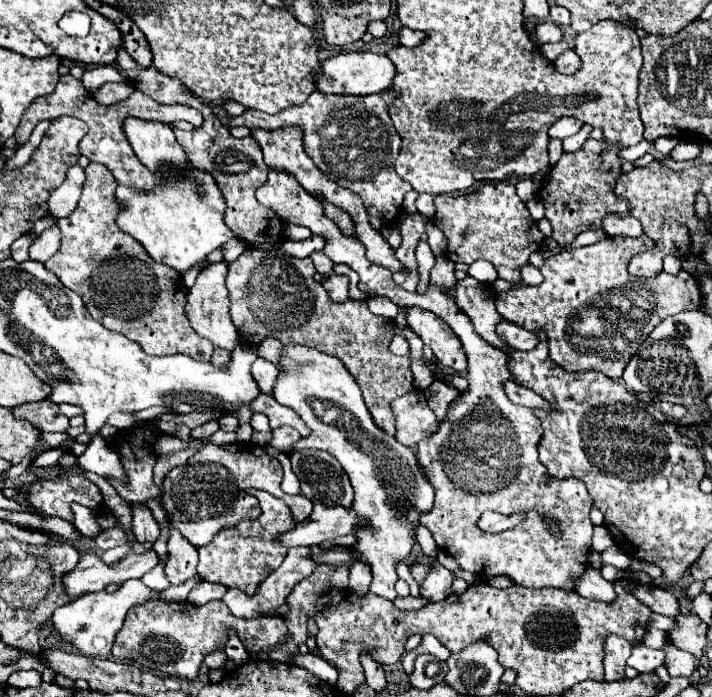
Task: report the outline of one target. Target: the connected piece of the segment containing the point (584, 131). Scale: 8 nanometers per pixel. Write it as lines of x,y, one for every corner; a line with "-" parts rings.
583,125
581,131
579,131
575,137
563,139
563,149
565,149
565,151
577,151
577,149
581,149
581,145
587,141
587,137
589,137
591,131
593,131
591,125

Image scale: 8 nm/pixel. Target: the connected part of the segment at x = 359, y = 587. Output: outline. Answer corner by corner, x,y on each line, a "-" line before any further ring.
355,561
351,565
351,575
349,575
349,587
353,593
357,595
365,595
369,591
369,585
371,583
371,567
363,561

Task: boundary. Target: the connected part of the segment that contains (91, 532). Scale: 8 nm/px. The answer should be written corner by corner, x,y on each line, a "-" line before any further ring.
73,505
73,513
75,513
75,521
73,525
77,527
77,531
81,531
85,537
95,539
101,533
101,527
97,523
97,517
91,509
85,509
81,505

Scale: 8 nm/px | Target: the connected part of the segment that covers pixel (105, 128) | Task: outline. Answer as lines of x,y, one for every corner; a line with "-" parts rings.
63,75
57,83
57,89
51,95
45,97
37,97
37,101
33,101
33,105
29,105
29,109
25,109
25,117
21,117
15,137
17,143
23,145
27,143
33,127
41,121
41,119
51,119
51,117
59,117
59,115
71,115
77,117
81,121
85,121
89,125
89,133
81,139
81,155
85,155
89,161
95,163
103,163
113,177
117,179
119,185
131,185
137,189
151,189
155,183
153,173
149,173
149,169
145,169
145,165
137,159
137,155
133,153
125,133
123,133
123,121
125,117
139,117
139,119
157,119
157,121
169,121
169,125
175,125
177,121
189,121
195,127
199,127
203,123
203,117
197,109
185,107
185,105
159,105
157,101
153,101
151,97
147,97
141,91
135,91
129,99
119,101
113,105
101,105
93,99
93,95
89,95
89,91
83,87
83,83
79,79
75,79
73,75

